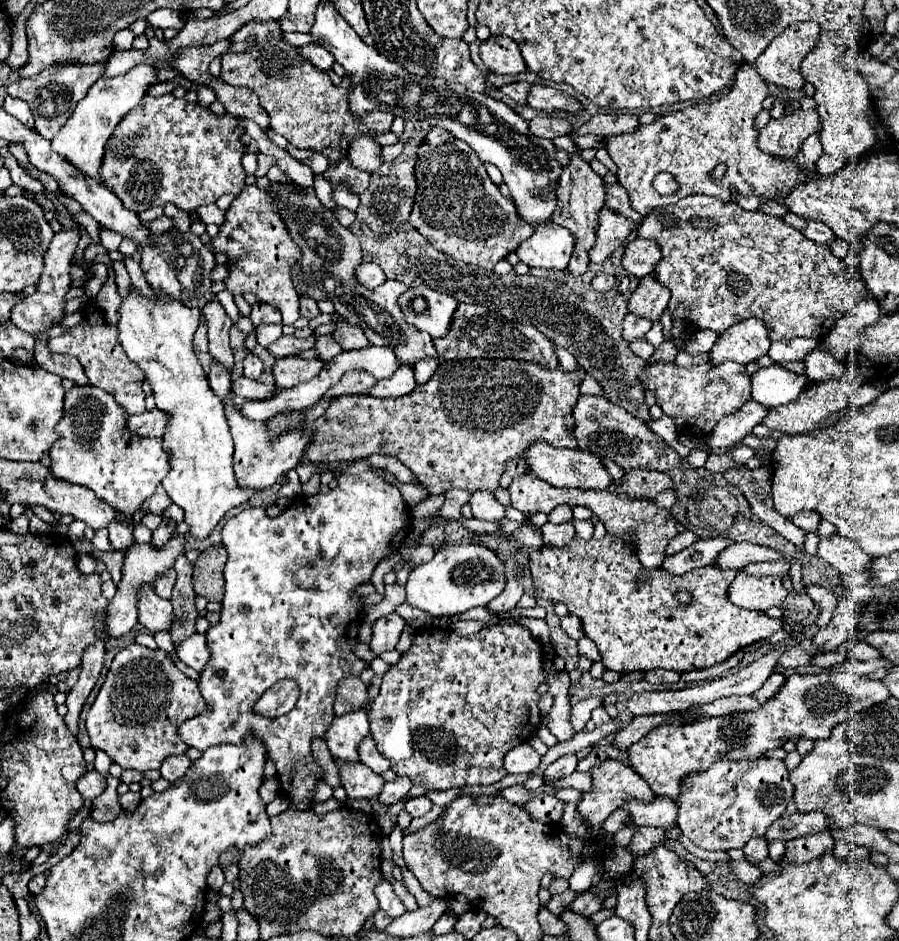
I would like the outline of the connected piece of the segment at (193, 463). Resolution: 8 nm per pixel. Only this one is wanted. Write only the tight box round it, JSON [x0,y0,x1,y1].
[118,285,256,541]

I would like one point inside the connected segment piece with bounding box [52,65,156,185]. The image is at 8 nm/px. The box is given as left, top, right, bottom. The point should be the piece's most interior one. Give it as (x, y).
(81, 141)

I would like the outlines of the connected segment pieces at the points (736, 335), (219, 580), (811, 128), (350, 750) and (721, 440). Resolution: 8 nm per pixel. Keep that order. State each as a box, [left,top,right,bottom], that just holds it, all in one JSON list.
[[710,317,772,365],[194,545,226,601],[760,109,820,157],[326,709,370,765],[706,399,768,449]]

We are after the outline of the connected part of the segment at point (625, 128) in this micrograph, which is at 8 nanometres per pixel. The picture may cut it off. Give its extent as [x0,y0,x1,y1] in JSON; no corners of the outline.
[570,113,640,141]

